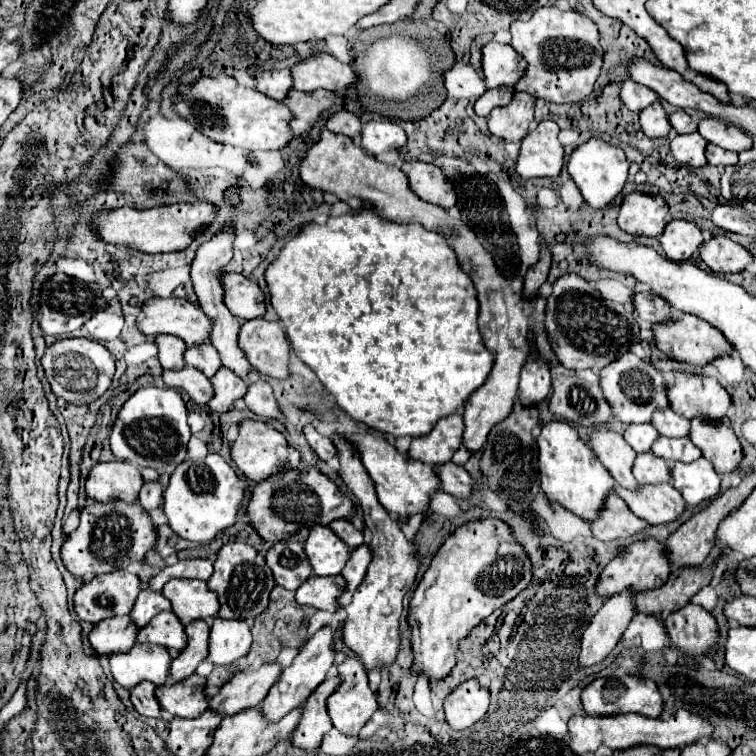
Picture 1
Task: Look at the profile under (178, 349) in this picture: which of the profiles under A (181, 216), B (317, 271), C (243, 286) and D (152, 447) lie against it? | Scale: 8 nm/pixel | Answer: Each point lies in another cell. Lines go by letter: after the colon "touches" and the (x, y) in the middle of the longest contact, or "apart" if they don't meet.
A: apart
B: apart
C: apart
D: apart

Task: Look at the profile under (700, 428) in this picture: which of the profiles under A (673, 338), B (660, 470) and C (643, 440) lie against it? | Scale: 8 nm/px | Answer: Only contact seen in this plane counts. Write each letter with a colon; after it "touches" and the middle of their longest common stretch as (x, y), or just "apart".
A: apart
B: apart
C: apart

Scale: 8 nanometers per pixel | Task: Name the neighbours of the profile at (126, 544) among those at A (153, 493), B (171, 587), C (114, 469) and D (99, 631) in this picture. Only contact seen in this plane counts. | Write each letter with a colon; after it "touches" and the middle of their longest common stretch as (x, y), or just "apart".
A: touches (142, 508)
B: apart
C: touches (112, 501)
D: apart

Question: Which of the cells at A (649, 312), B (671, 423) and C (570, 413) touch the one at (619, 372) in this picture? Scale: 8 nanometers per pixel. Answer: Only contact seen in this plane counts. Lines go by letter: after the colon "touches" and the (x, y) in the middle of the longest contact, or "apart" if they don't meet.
A: apart
B: touches (656, 410)
C: touches (603, 394)

